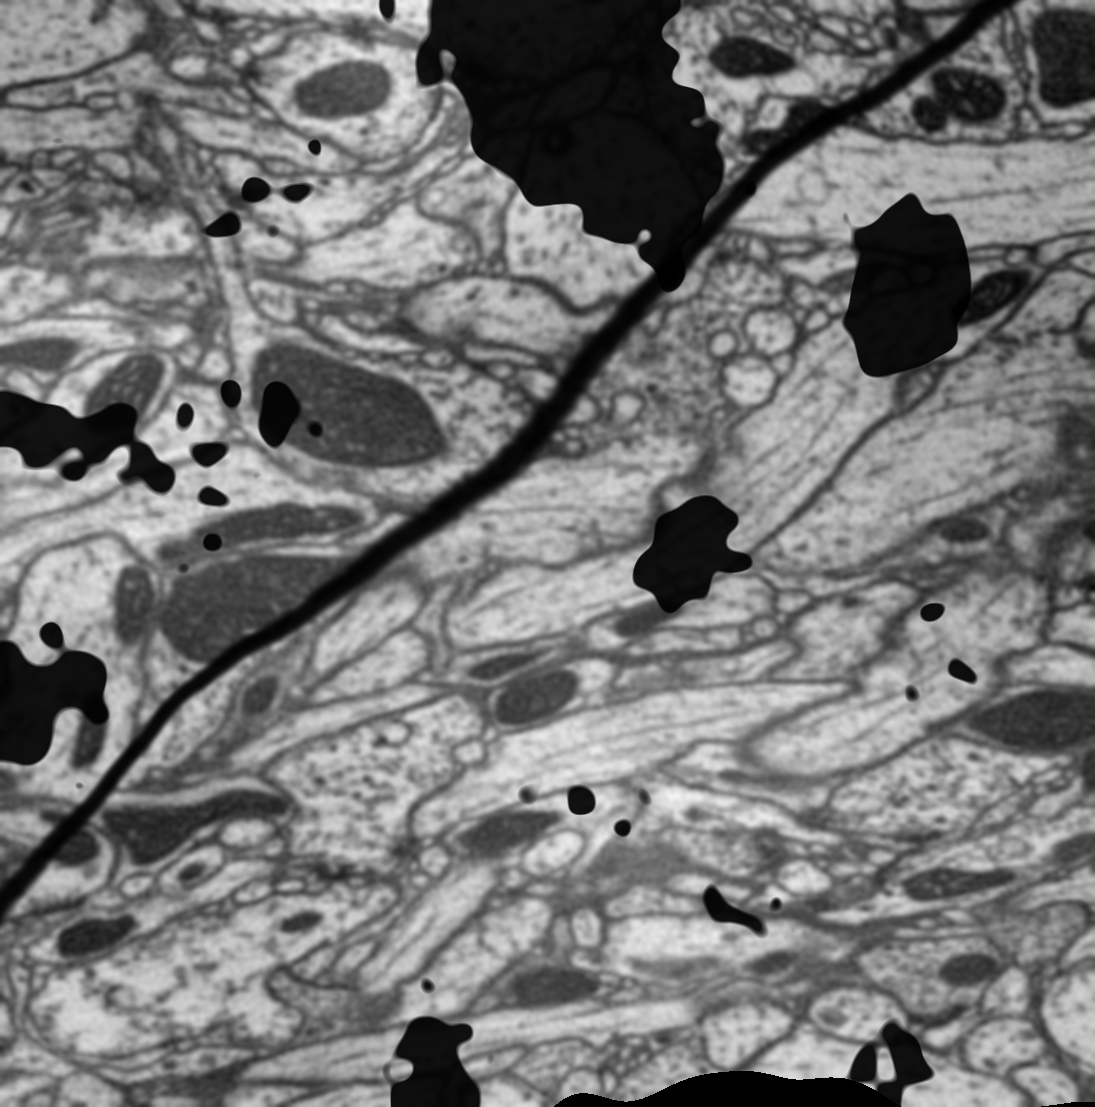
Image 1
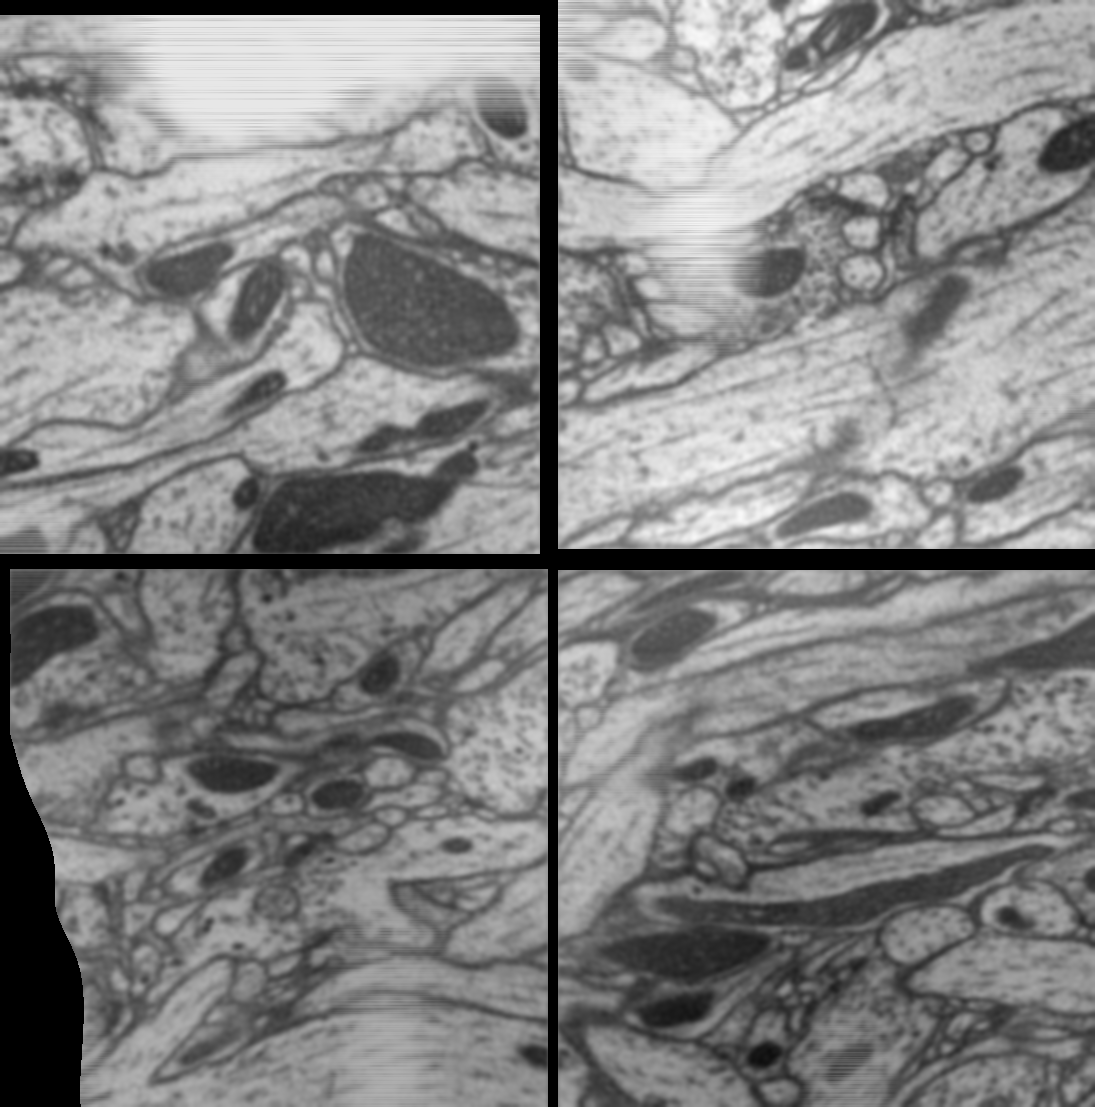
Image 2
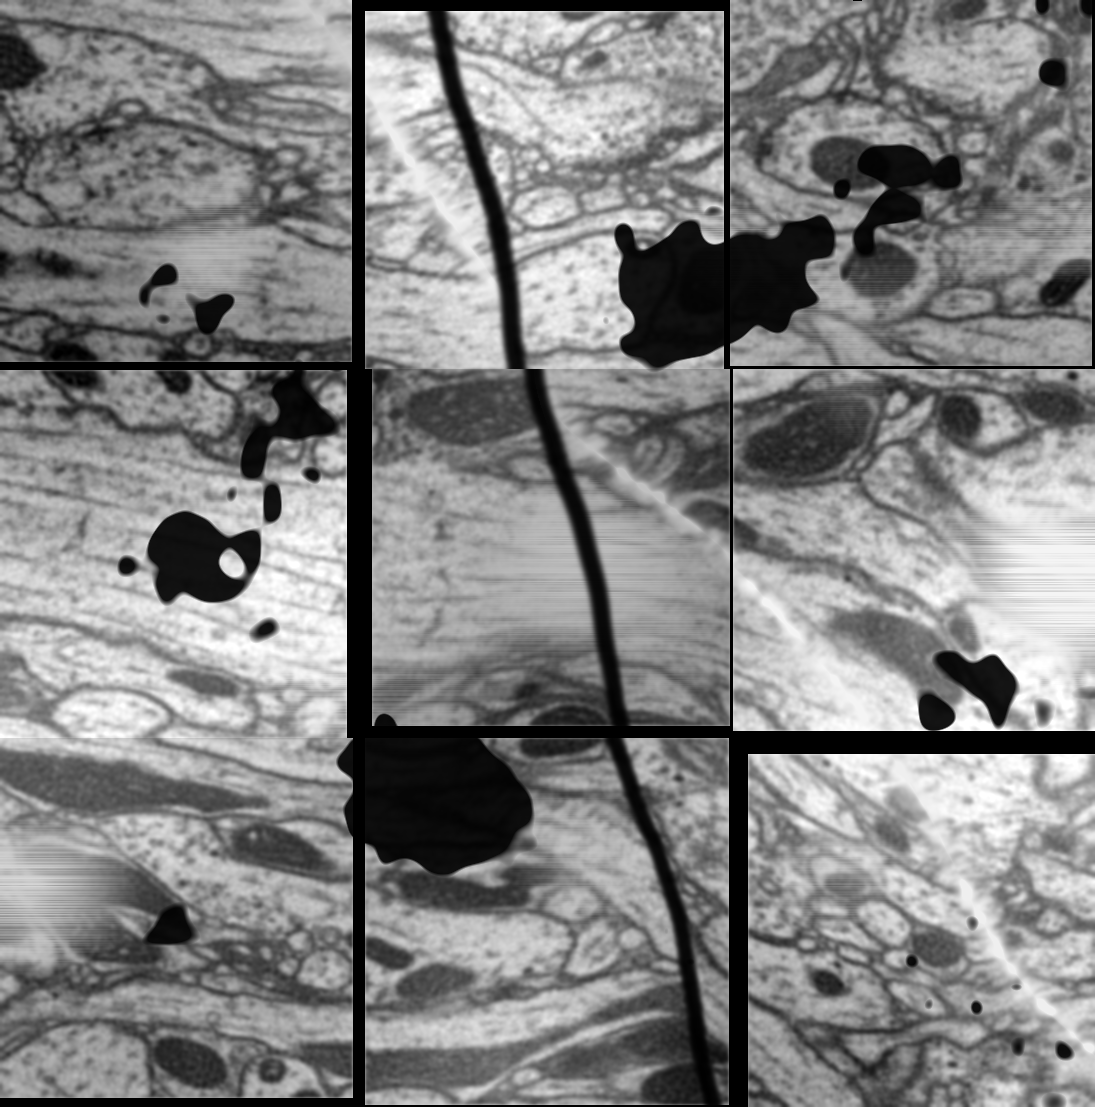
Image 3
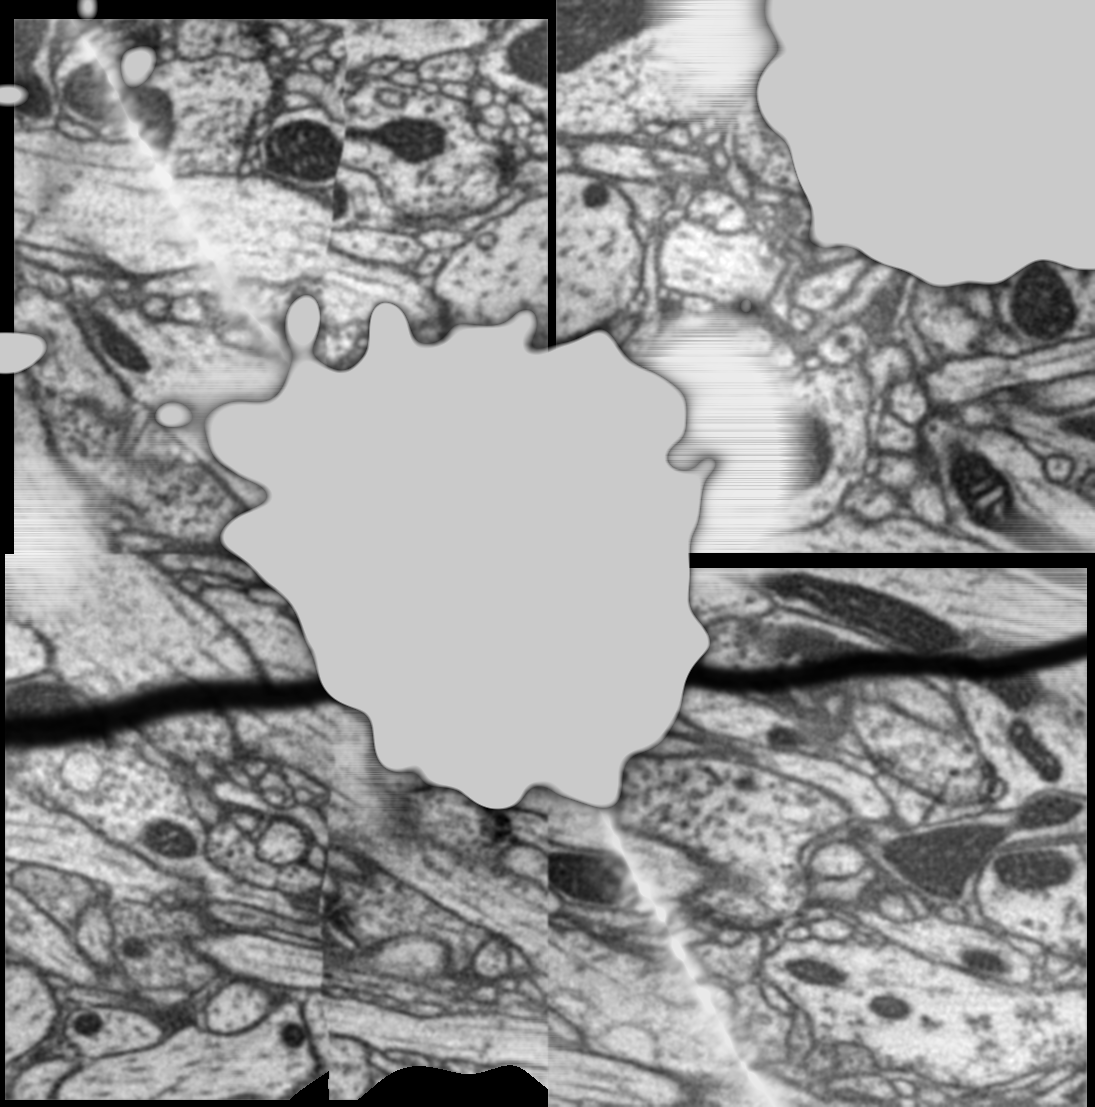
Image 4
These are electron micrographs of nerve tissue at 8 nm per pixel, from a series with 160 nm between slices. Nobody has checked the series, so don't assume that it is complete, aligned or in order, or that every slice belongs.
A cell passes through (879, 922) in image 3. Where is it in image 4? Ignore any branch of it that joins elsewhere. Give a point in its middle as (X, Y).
(837, 859)

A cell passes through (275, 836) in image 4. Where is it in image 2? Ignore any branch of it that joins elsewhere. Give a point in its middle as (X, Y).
(943, 810)

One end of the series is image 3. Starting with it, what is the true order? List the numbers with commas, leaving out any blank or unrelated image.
3, 2, 1, 4

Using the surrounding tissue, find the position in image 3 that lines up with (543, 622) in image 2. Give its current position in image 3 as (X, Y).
(683, 701)

